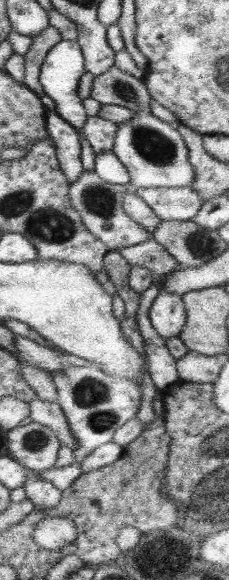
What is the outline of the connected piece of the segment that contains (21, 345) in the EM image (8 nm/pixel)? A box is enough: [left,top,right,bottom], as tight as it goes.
[16,335,91,375]

